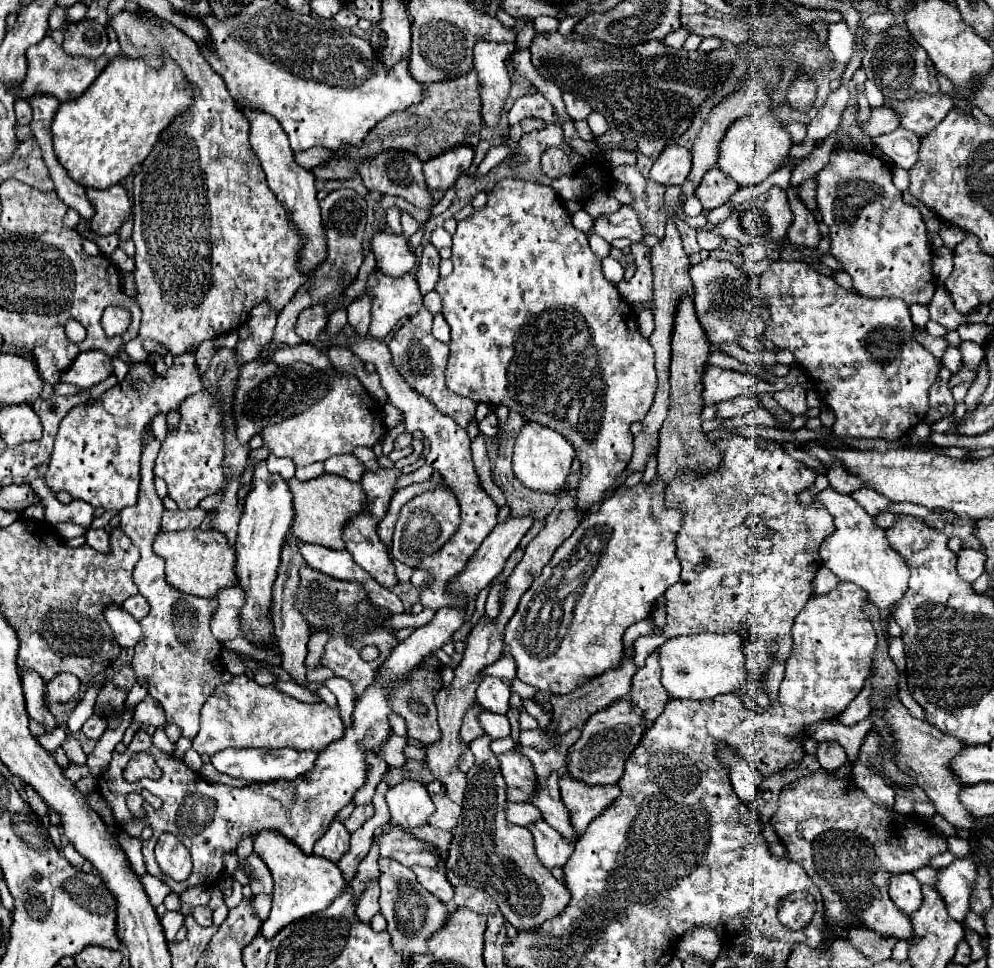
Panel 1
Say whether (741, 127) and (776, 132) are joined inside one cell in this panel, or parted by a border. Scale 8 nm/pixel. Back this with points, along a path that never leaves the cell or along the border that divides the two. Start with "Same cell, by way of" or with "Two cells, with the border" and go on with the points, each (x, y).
Same cell, by way of (758, 130)

